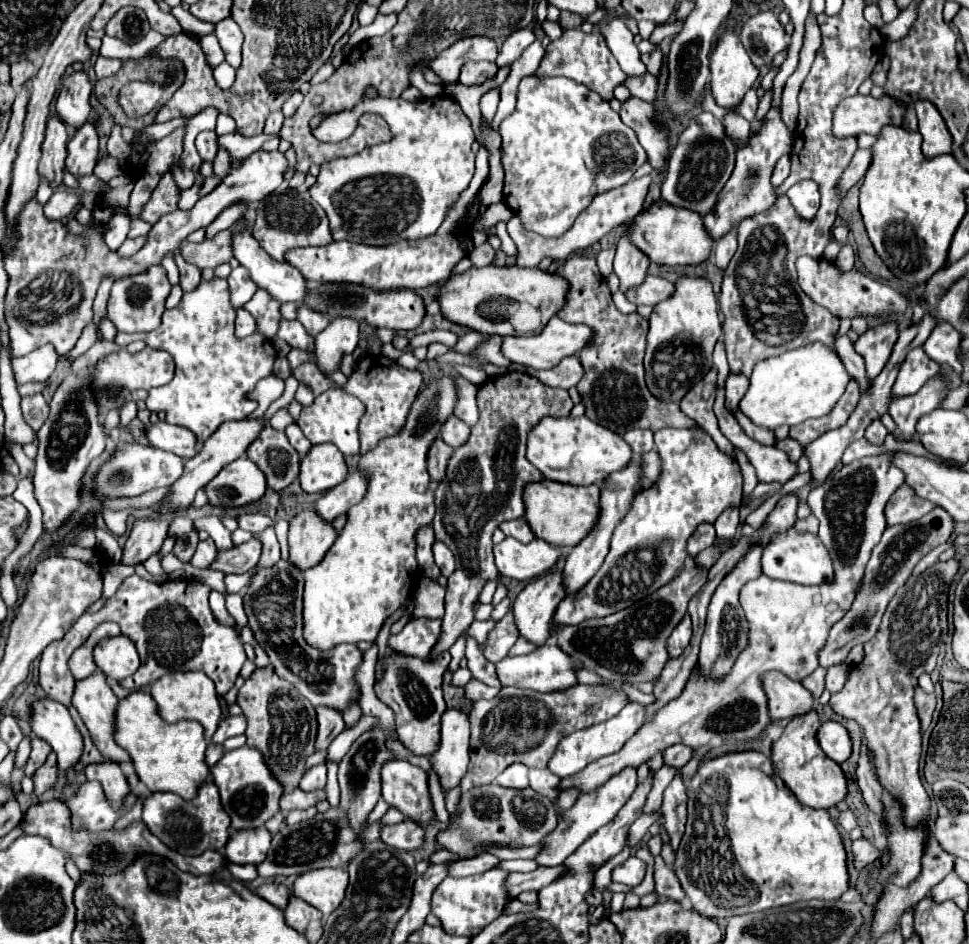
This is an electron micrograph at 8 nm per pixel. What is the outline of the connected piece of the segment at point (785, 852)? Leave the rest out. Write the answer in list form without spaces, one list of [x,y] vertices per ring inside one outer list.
[[[730,752],[700,764],[688,784],[688,824],[676,850],[674,872],[698,914],[712,920],[794,904],[800,900],[836,900],[848,890],[846,852],[828,810],[814,810],[796,800],[774,774],[762,752]]]

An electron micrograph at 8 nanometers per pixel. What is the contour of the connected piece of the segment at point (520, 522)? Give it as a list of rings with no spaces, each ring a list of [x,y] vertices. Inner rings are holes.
[[[516,518],[516,520],[508,520],[508,522],[502,522],[500,530],[506,534],[506,536],[512,536],[520,542],[532,542],[534,540],[534,532],[530,530],[528,522],[524,518]]]

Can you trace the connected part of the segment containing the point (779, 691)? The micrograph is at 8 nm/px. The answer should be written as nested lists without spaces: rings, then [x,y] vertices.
[[[768,672],[764,676],[764,690],[768,696],[770,716],[776,720],[804,716],[814,710],[816,698],[812,692],[780,672]]]

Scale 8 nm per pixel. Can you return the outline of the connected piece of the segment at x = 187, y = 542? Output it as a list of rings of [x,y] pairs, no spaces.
[[[190,532],[190,534],[184,534],[184,536],[178,536],[172,552],[174,552],[174,556],[176,556],[178,560],[182,560],[182,562],[190,562],[190,558],[194,556],[196,544],[198,544],[198,534],[196,534],[196,532]]]

